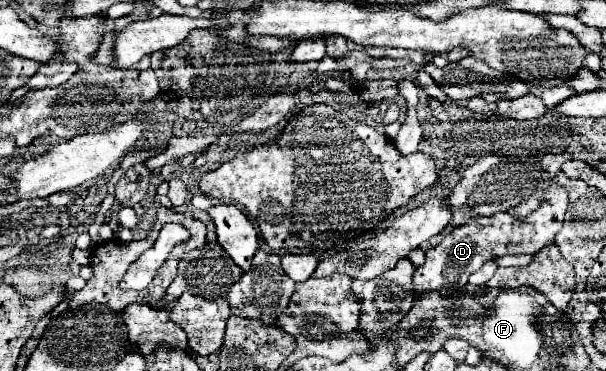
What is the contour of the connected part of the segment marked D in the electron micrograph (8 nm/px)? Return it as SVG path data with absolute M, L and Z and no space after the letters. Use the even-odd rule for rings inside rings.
M552 185L546 189L546 199L540 203L536 211L532 211L522 223L514 219L510 213L496 213L492 217L476 217L464 223L462 227L452 229L438 247L430 249L426 255L426 263L414 273L412 287L416 295L426 291L438 291L442 297L450 297L468 283L466 275L472 275L480 269L488 259L498 259L502 255L516 253L538 253L540 247L554 241L554 235L562 229L564 213L568 207L568 193L560 185Z

